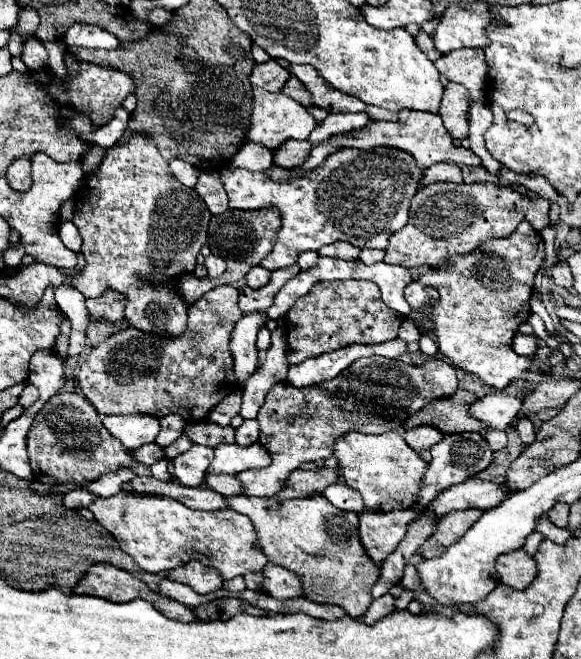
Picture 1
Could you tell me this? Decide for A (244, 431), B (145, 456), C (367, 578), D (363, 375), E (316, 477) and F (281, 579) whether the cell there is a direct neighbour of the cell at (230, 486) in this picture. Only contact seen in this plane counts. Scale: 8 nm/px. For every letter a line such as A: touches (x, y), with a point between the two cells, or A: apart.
A: apart
B: apart
C: touches (235, 495)
D: touches (242, 483)
E: apart
F: apart

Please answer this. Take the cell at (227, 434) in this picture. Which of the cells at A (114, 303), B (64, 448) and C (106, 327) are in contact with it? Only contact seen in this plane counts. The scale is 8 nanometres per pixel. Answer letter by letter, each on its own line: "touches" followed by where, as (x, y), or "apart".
A: apart
B: apart
C: apart

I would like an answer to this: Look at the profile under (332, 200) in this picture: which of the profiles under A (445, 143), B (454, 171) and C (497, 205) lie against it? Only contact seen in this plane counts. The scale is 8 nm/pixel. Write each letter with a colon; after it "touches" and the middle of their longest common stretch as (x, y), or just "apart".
A: touches (388, 147)
B: touches (420, 178)
C: touches (395, 232)

